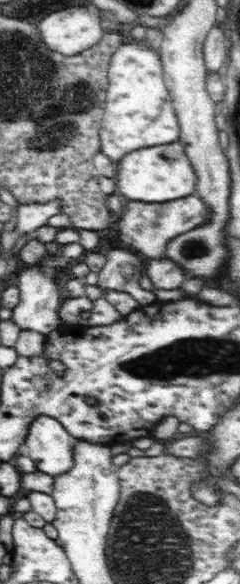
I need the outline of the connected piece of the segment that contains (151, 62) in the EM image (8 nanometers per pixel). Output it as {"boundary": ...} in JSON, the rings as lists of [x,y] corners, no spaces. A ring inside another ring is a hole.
{"boundary":[[[128,39],[117,51],[113,52],[107,71],[108,85],[106,87],[106,104],[101,120],[101,151],[114,161],[115,164],[123,159],[124,155],[135,151],[161,144],[179,141],[180,127],[174,110],[174,105],[169,95],[162,61],[155,51],[144,46],[141,41]]]}

